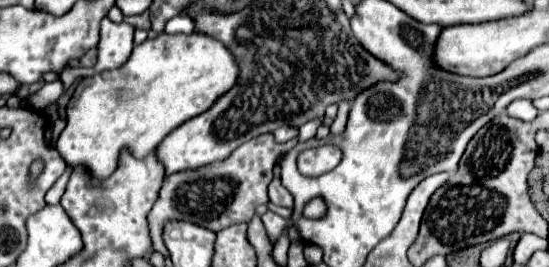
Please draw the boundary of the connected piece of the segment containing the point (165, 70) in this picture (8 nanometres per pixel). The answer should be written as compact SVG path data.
M192 33L192 35L160 35L156 39L146 39L142 45L136 45L130 59L112 71L94 73L88 79L88 85L76 93L68 107L68 119L62 135L56 141L56 149L62 159L76 167L84 165L86 171L98 179L106 179L118 165L118 153L122 147L128 147L134 157L144 157L152 149L156 149L162 139L180 127L184 121L204 113L210 105L224 95L236 81L238 65L232 53L216 39Z

